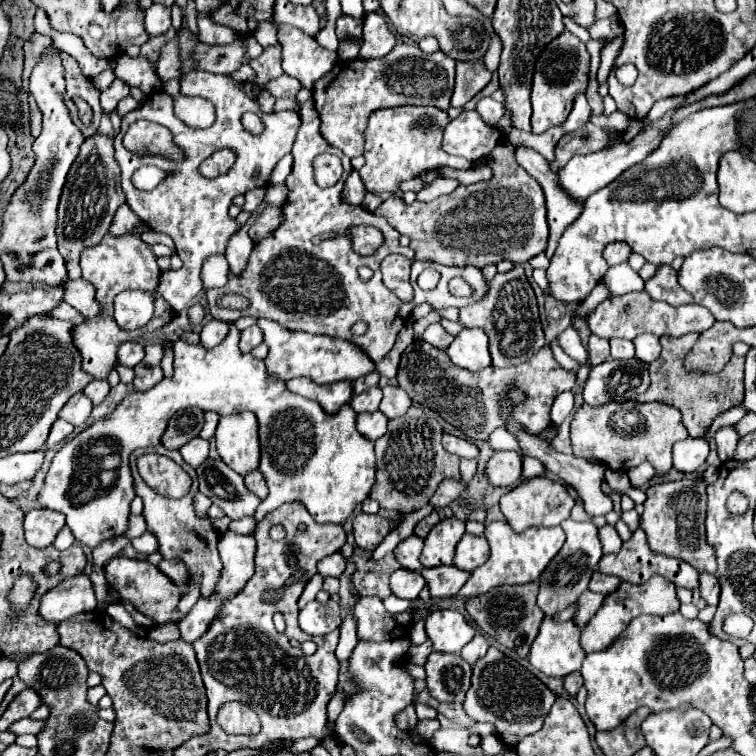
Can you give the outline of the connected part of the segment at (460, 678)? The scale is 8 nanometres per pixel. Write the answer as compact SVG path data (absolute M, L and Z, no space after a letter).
M430 653L426 659L428 691L438 701L464 701L470 689L472 667L460 655Z

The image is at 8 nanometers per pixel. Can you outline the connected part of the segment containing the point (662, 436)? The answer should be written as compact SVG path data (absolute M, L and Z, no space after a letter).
M622 401L608 405L582 405L572 419L572 449L576 457L598 457L606 467L628 471L648 461L658 473L672 469L672 445L686 439L688 433L682 425L682 415L676 407L664 403L638 403Z

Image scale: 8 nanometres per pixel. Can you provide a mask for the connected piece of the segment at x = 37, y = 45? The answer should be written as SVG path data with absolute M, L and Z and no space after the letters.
M34 33L34 35L24 43L24 57L26 57L26 59L24 59L24 75L22 75L22 81L24 81L24 83L28 83L30 73L32 73L34 65L40 61L44 49L54 49L54 51L58 51L58 49L54 47L52 39L46 37L46 35L40 35L40 33Z

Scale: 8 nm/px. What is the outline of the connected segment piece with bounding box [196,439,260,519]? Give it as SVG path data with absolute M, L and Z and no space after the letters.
M214 439L210 443L210 453L202 465L196 469L200 493L212 499L230 519L240 519L244 515L254 515L260 499L250 493L244 485L244 477L232 471L218 455Z

